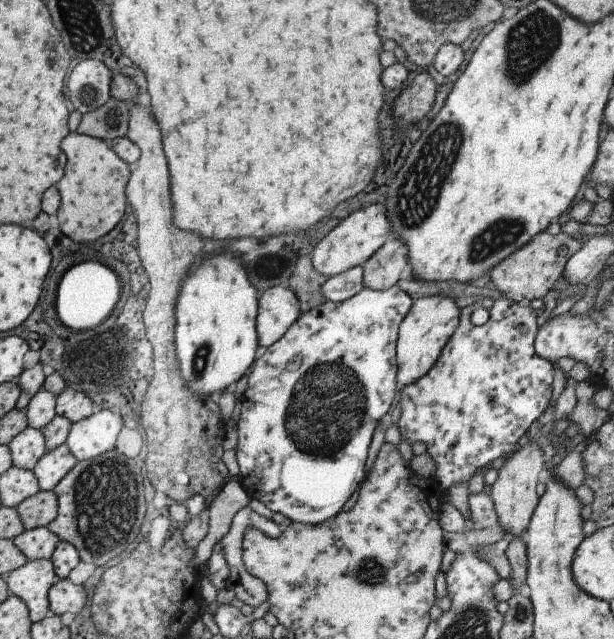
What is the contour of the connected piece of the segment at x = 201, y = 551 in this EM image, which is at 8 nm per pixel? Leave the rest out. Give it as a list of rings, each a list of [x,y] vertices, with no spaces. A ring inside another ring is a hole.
[[[229,480],[220,487],[207,509],[208,533],[194,549],[191,565],[198,567],[209,560],[213,545],[220,543],[225,533],[229,531],[233,515],[245,505],[249,505],[249,501],[249,495],[245,493],[238,481]]]

